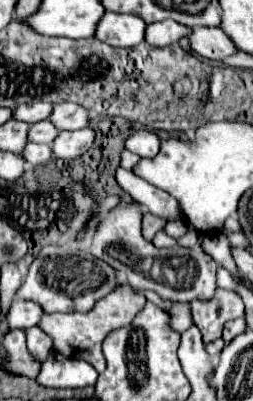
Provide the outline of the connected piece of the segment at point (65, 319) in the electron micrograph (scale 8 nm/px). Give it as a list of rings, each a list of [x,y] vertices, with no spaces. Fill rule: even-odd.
[[[123,284],[115,290],[115,294],[109,294],[105,298],[101,298],[101,302],[97,302],[97,306],[93,310],[85,312],[85,314],[79,314],[79,312],[45,314],[39,328],[53,340],[53,348],[59,354],[63,354],[67,358],[83,358],[97,372],[103,372],[105,370],[105,358],[103,358],[103,352],[101,352],[103,340],[109,336],[109,332],[129,326],[133,322],[133,318],[143,310],[145,302],[147,302],[145,296],[133,292],[127,284]]]

